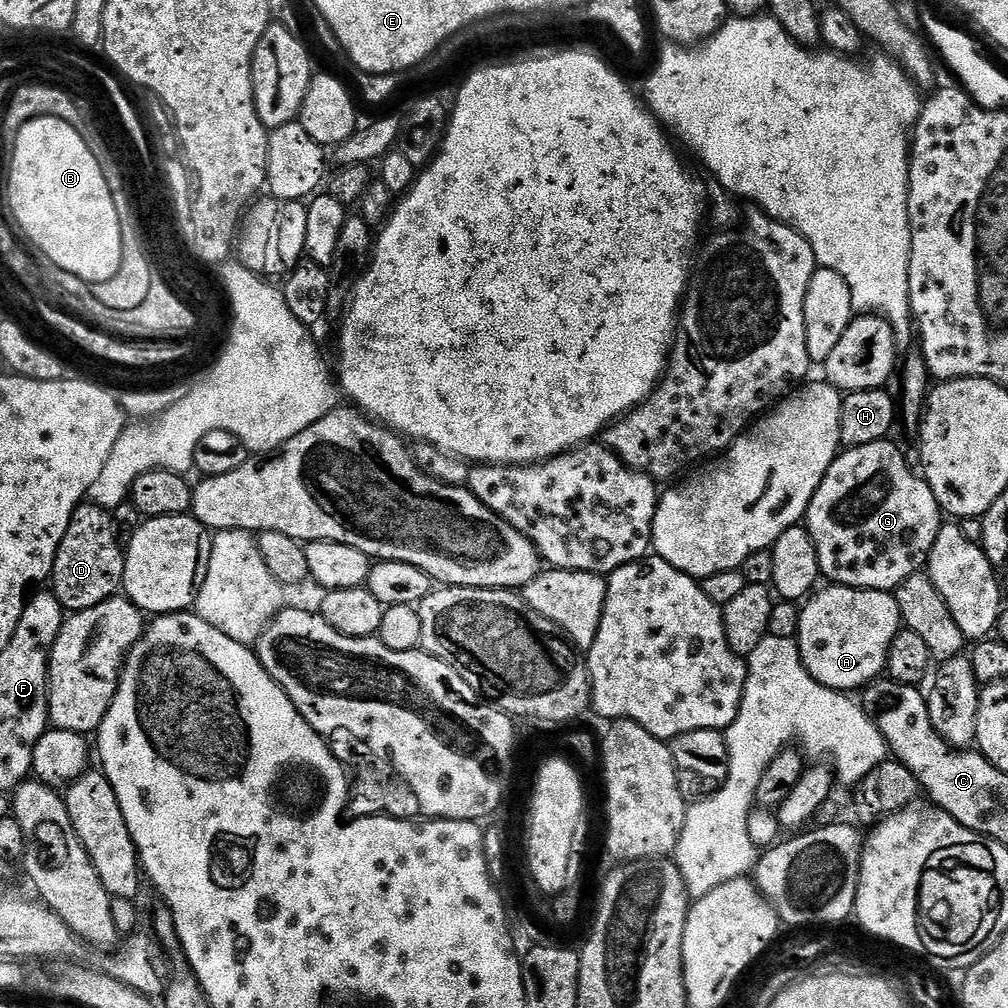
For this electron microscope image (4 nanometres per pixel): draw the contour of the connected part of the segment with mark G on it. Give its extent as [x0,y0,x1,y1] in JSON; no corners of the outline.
[806,438,942,592]

